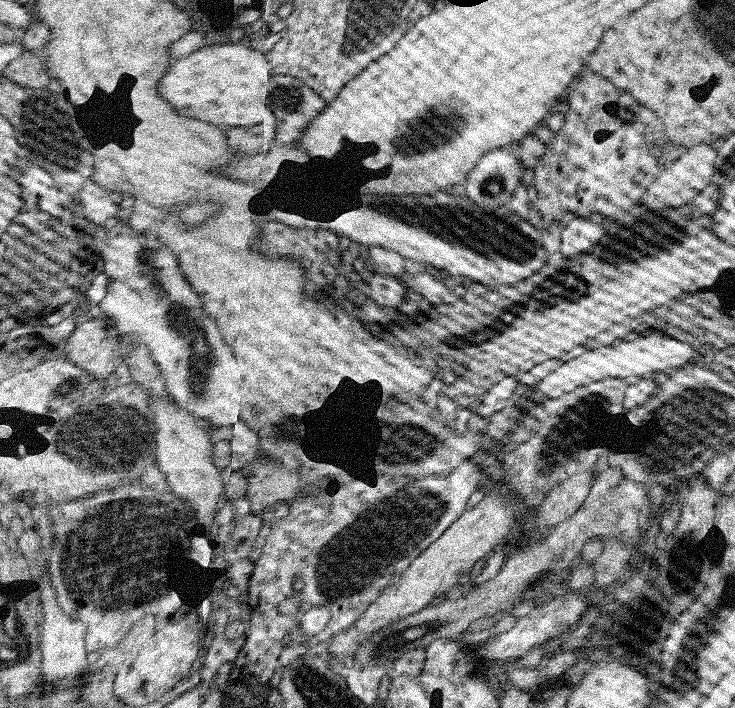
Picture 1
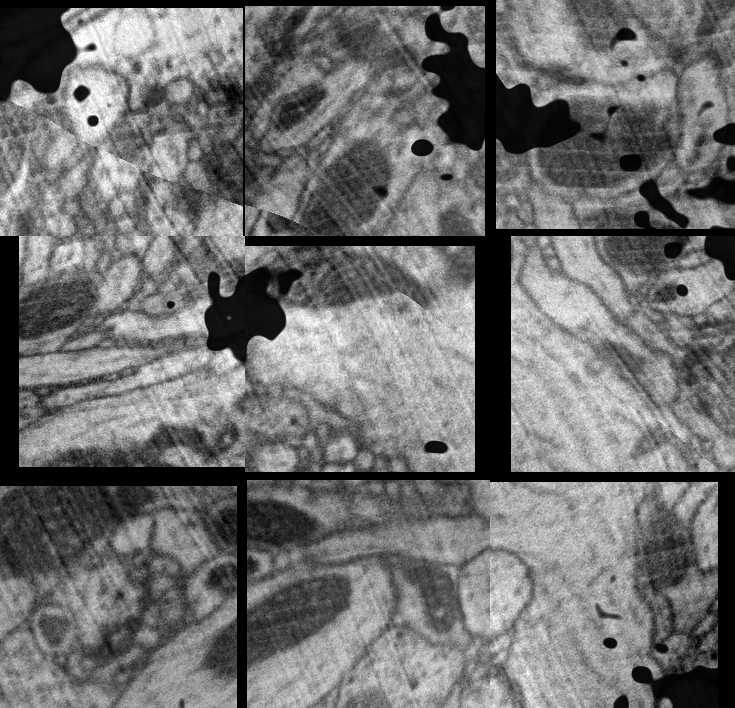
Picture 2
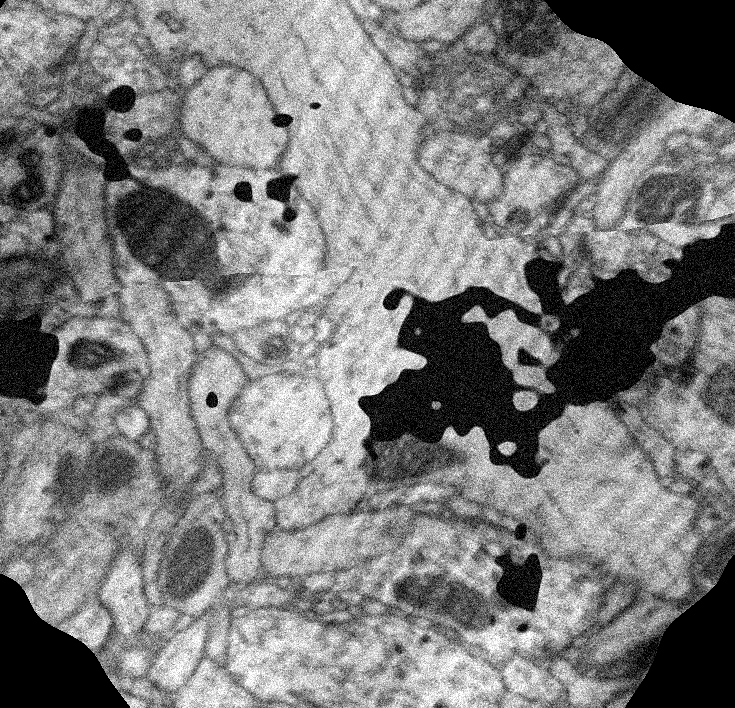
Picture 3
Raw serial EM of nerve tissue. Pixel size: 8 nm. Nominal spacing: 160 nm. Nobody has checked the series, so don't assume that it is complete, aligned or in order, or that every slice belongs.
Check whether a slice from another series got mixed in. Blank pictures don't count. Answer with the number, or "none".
none

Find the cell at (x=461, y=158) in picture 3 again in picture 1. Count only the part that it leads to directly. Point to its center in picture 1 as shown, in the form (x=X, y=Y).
(x=185, y=454)

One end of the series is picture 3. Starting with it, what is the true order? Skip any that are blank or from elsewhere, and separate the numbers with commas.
3, 2, 1

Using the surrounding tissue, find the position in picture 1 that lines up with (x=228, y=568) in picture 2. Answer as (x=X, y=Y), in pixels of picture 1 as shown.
(x=498, y=195)

